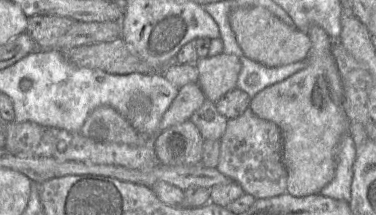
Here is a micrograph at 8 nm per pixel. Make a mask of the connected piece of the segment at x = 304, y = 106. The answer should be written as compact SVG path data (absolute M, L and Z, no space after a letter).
M311 25L306 32L311 48L304 69L286 80L271 85L250 100L249 109L258 117L274 122L282 132L282 160L287 170L286 193L295 197L318 194L334 177L336 151L341 137L347 133L348 118L344 109L344 92L337 64L332 53L332 39L317 25Z

